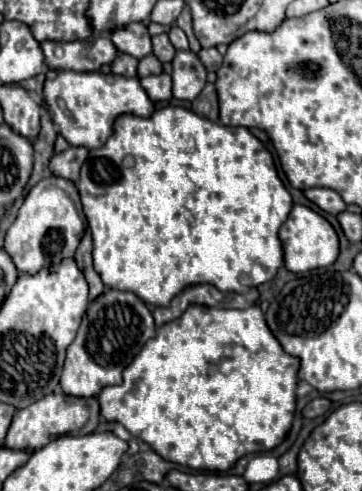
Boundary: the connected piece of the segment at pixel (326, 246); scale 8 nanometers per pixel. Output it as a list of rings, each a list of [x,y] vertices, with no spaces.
[[[296,204],[288,220],[282,224],[280,242],[284,250],[284,266],[290,272],[308,272],[314,268],[324,268],[330,266],[338,256],[338,236],[330,222],[302,204]]]

